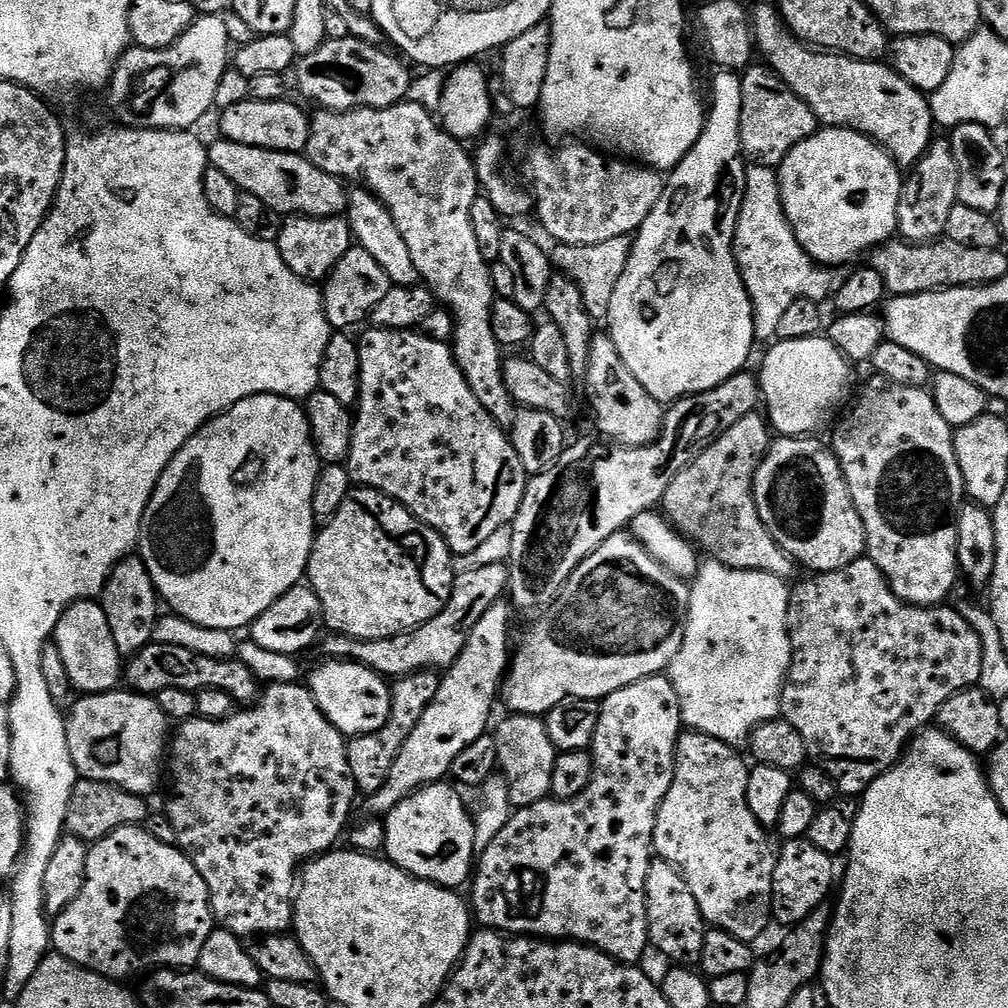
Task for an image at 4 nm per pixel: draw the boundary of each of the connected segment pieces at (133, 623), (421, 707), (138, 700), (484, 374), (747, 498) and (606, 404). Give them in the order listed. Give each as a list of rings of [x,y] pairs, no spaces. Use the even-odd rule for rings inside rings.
[[[129,554],[112,567],[98,601],[105,611],[107,621],[110,622],[110,634],[114,634],[114,646],[118,646],[121,657],[131,658],[138,650],[153,643],[152,635],[162,612],[162,601],[156,595],[150,570],[146,570],[139,555]]]
[[[432,670],[399,677],[391,685],[392,705],[386,726],[382,726],[382,730],[374,734],[353,736],[347,741],[350,774],[354,774],[357,793],[371,794],[386,786],[386,778],[390,778],[390,766],[394,766],[394,758],[398,758],[406,738],[410,738],[414,726],[418,726],[418,718],[422,718],[426,706],[434,702],[434,694],[438,694],[439,685],[440,676]]]
[[[113,690],[110,692],[97,692],[84,694],[71,705],[67,713],[68,741],[70,754],[74,758],[77,773],[83,779],[97,780],[113,784],[126,790],[128,793],[139,796],[150,796],[160,780],[162,760],[166,758],[166,749],[170,736],[170,721],[158,706],[155,697],[131,690]]]
[[[401,102],[399,104],[391,104],[389,108],[351,108],[349,112],[331,112],[329,108],[320,108],[311,113],[308,121],[308,147],[306,155],[308,161],[314,166],[318,166],[318,170],[326,170],[326,174],[336,176],[339,180],[345,182],[355,182],[357,185],[363,186],[377,196],[382,202],[382,206],[386,206],[386,210],[390,212],[390,218],[394,218],[394,226],[398,226],[398,234],[402,234],[403,240],[406,242],[407,248],[410,250],[410,258],[414,262],[414,270],[418,270],[423,287],[432,291],[433,297],[437,301],[440,300],[445,309],[452,313],[452,334],[450,337],[450,347],[454,358],[458,362],[458,370],[462,370],[462,374],[466,378],[466,382],[470,382],[470,390],[474,390],[474,398],[478,398],[478,402],[482,402],[486,414],[490,414],[490,418],[494,418],[494,422],[501,428],[511,429],[514,418],[518,411],[516,400],[510,394],[510,390],[506,390],[504,385],[504,361],[505,353],[502,351],[498,338],[494,338],[494,332],[490,326],[490,310],[492,309],[492,301],[494,293],[492,291],[492,274],[490,271],[489,261],[482,258],[482,254],[478,250],[478,238],[474,238],[474,226],[470,226],[470,206],[474,206],[476,197],[481,191],[480,184],[476,181],[476,161],[470,155],[461,141],[454,139],[449,132],[444,131],[439,119],[429,109],[423,108],[421,104],[411,102]]]
[[[759,411],[746,414],[746,418],[738,418],[738,422],[730,426],[730,430],[726,430],[706,450],[699,452],[692,462],[679,472],[674,482],[666,486],[662,512],[668,523],[680,535],[687,536],[705,557],[718,561],[722,566],[730,566],[734,570],[758,570],[774,574],[774,578],[782,578],[788,582],[791,581],[791,576],[798,572],[798,565],[786,554],[786,550],[778,546],[778,542],[774,542],[770,530],[766,530],[752,493],[754,474],[762,458],[768,453],[768,432],[770,433],[769,421]]]
[[[596,334],[592,337],[586,373],[588,400],[596,415],[596,428],[604,435],[601,437],[620,446],[641,448],[652,444],[664,428],[665,405],[646,394],[642,382],[638,382],[638,378],[626,370],[626,362],[622,362],[622,354],[618,354],[618,346],[614,346],[611,335],[603,335]]]

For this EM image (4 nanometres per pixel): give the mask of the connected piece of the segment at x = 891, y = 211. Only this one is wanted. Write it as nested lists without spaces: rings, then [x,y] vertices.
[[[835,126],[821,127],[810,138],[806,138],[806,142],[798,142],[798,146],[794,146],[794,150],[790,150],[790,154],[786,154],[786,158],[780,163],[778,175],[780,177],[780,197],[782,198],[782,206],[784,207],[786,218],[794,230],[794,234],[798,238],[802,250],[806,250],[808,257],[816,261],[817,264],[821,266],[848,264],[855,256],[860,256],[863,252],[864,255],[871,253],[873,248],[878,248],[881,244],[889,243],[897,235],[896,207],[900,201],[902,169],[893,160],[892,155],[885,148],[881,148],[876,141],[871,140],[870,137],[863,136],[863,134],[856,132],[852,128],[837,128]]]

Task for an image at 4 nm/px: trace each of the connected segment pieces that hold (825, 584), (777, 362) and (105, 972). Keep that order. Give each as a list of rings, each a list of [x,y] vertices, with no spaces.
[[[867,558],[850,562],[850,566],[842,566],[842,570],[818,572],[807,578],[809,580],[802,581],[797,588],[793,587],[788,593],[788,637],[792,643],[792,661],[780,695],[780,716],[786,722],[790,722],[790,726],[794,726],[798,734],[802,734],[802,742],[806,742],[808,760],[824,771],[845,797],[856,798],[882,773],[888,772],[894,765],[900,763],[900,757],[904,755],[904,750],[913,737],[925,731],[931,725],[928,723],[931,720],[933,723],[939,717],[942,706],[951,696],[979,685],[979,674],[982,671],[982,642],[978,634],[970,628],[970,622],[966,622],[966,618],[962,618],[962,614],[955,607],[920,608],[916,604],[907,604],[904,600],[898,599],[882,570],[878,570],[878,566],[874,566],[874,562]]]
[[[821,334],[773,343],[758,371],[767,419],[780,436],[812,436],[836,412],[848,392],[853,365]]]
[[[137,826],[114,830],[106,838],[95,841],[89,847],[88,861],[86,862],[86,882],[82,886],[82,894],[78,894],[78,898],[74,898],[74,902],[68,909],[51,921],[50,944],[59,955],[65,956],[70,962],[77,964],[79,968],[88,968],[100,976],[107,976],[113,982],[124,982],[127,976],[138,975],[137,977],[139,977],[145,970],[162,968],[188,970],[199,965],[202,946],[206,946],[206,938],[210,938],[213,931],[212,907],[206,890],[206,882],[202,882],[202,874],[198,874],[196,867],[184,857],[179,848],[167,845],[166,842],[160,842],[158,838],[152,837],[143,826]]]

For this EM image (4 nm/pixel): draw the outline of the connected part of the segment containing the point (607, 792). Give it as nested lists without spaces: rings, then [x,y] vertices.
[[[667,675],[647,676],[630,686],[622,686],[622,690],[614,690],[614,694],[604,697],[600,704],[598,730],[594,730],[590,749],[593,770],[586,790],[582,790],[582,794],[569,800],[549,798],[542,802],[534,802],[534,806],[517,808],[513,811],[510,822],[506,822],[506,826],[502,826],[498,838],[494,838],[494,842],[490,842],[490,846],[482,849],[475,861],[474,875],[470,880],[470,889],[472,888],[472,900],[470,896],[471,915],[479,923],[481,920],[484,923],[481,925],[485,929],[495,930],[501,934],[523,934],[529,938],[547,938],[552,942],[586,944],[590,948],[597,948],[599,952],[613,956],[621,964],[639,965],[644,951],[649,951],[650,948],[648,919],[646,918],[646,874],[654,859],[652,839],[654,838],[656,815],[660,809],[660,804],[666,798],[666,790],[670,790],[670,782],[674,782],[676,743],[680,741],[681,735],[682,721],[678,706],[678,694]]]

